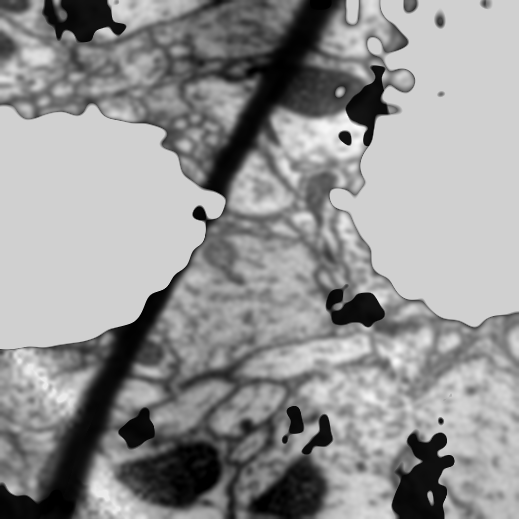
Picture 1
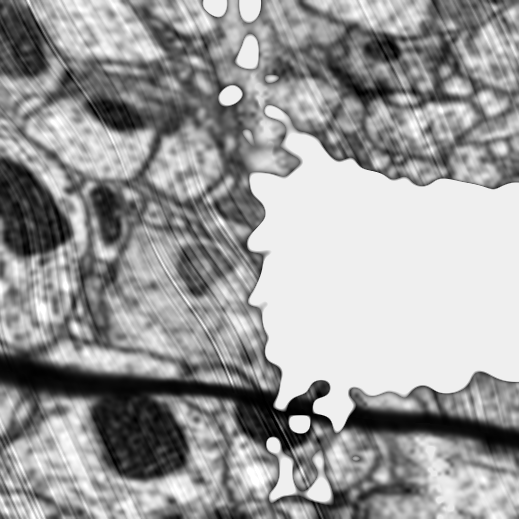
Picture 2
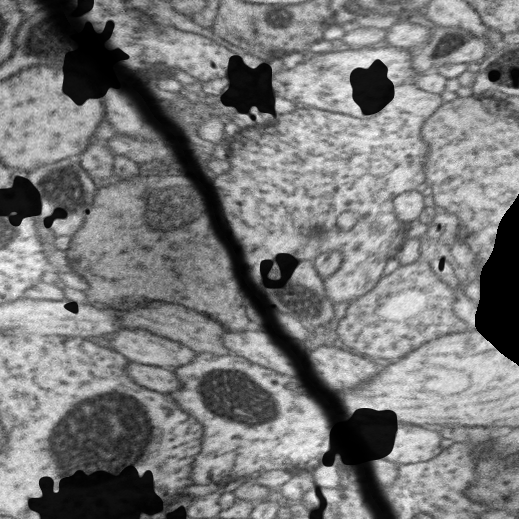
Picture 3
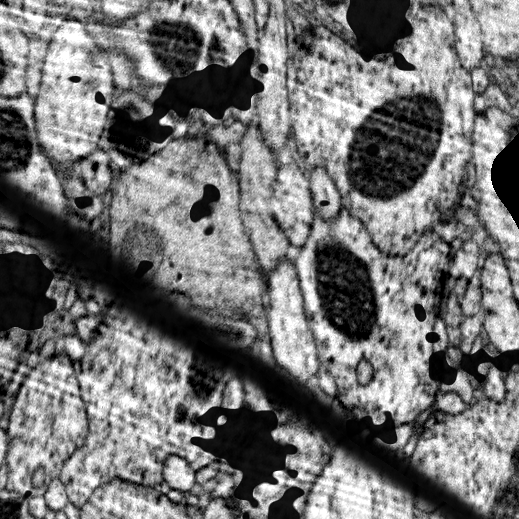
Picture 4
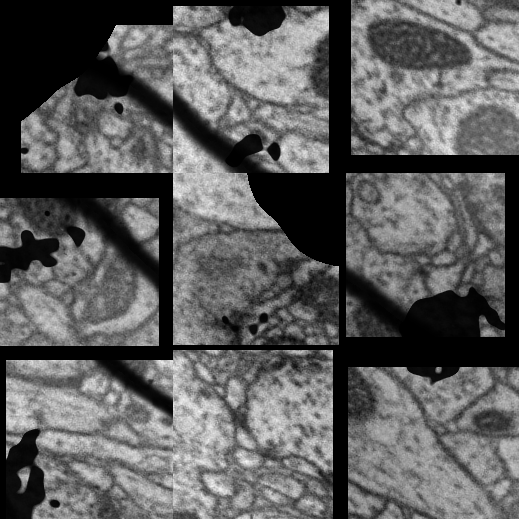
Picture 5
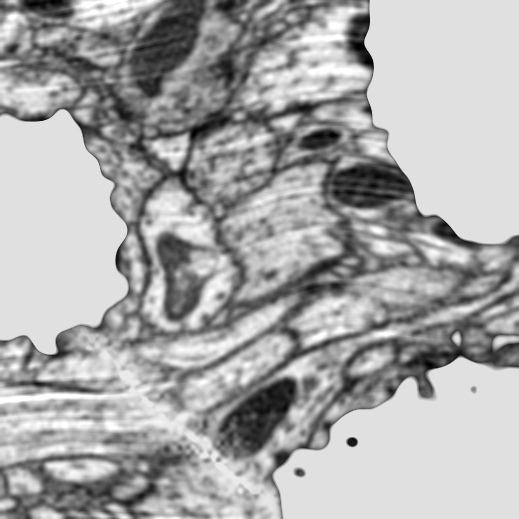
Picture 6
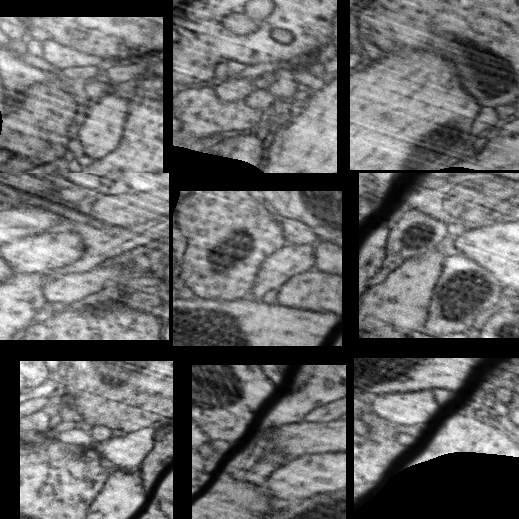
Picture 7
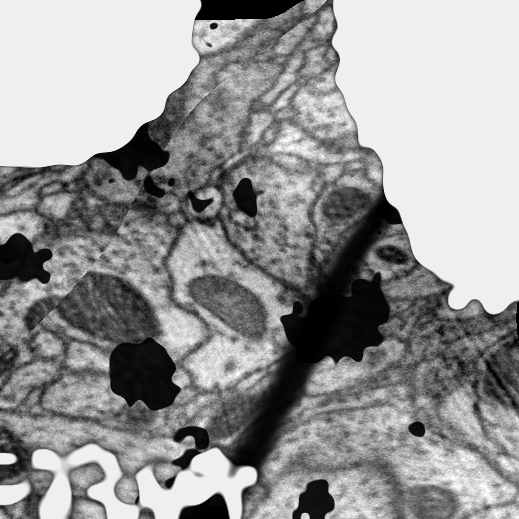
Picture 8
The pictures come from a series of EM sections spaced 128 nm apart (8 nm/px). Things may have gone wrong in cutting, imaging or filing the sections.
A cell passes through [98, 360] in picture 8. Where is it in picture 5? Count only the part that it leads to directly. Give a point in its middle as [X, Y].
[514, 451]

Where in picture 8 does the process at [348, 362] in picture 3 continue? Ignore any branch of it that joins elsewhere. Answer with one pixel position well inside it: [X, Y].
[83, 396]

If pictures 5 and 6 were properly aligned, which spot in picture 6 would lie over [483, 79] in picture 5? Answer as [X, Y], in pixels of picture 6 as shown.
[320, 392]

